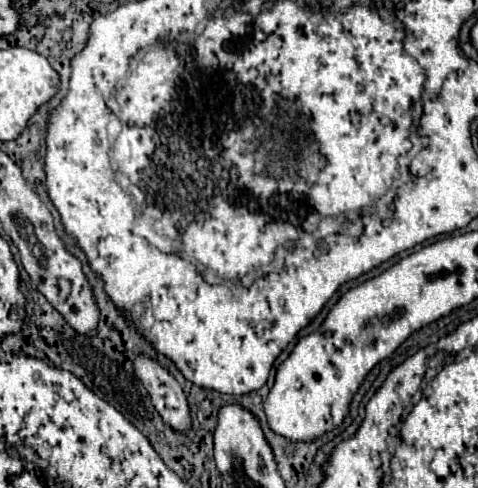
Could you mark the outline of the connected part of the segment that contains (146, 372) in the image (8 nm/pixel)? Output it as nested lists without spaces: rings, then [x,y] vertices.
[[[138,356],[134,364],[136,364],[134,366],[136,374],[142,380],[144,388],[148,390],[152,404],[162,416],[164,424],[170,426],[174,432],[186,434],[192,428],[192,416],[186,394],[182,392],[176,378],[150,358]]]

